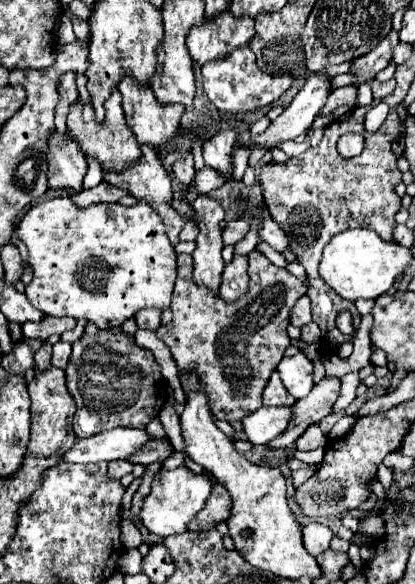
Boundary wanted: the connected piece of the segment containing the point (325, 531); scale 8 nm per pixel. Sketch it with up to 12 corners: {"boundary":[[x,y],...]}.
{"boundary":[[321,522],[303,526],[303,544],[319,556],[331,544],[333,532]]}

